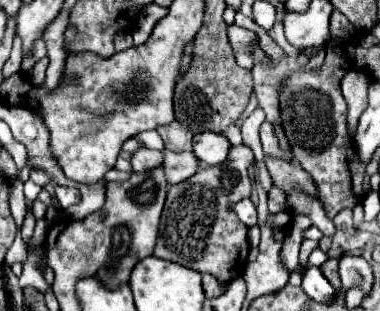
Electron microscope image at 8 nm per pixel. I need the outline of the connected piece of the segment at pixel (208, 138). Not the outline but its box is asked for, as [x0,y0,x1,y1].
[193,132,229,166]

